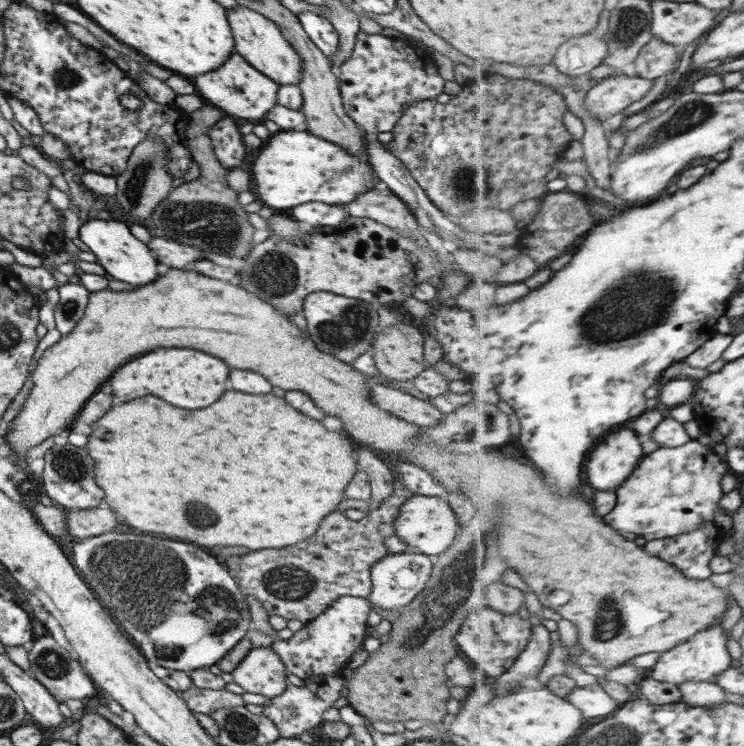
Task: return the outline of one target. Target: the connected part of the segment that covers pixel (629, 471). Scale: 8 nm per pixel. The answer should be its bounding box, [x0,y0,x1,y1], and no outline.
[586,428,646,492]

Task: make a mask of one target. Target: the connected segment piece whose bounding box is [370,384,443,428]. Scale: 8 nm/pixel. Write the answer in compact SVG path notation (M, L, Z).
M370 385L370 398L374 406L422 428L438 425L442 421L442 412L435 405L419 400L400 390L384 385Z

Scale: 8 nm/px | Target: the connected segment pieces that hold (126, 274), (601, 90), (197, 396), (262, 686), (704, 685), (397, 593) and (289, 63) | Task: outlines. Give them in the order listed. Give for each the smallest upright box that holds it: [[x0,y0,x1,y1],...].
[[79,218,161,286],[585,73,656,117],[110,348,230,410],[231,647,287,699],[681,681,726,709],[368,551,433,610],[227,4,303,85]]

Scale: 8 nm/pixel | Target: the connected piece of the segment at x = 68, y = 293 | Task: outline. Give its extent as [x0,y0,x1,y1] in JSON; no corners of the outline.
[54,280,90,337]

